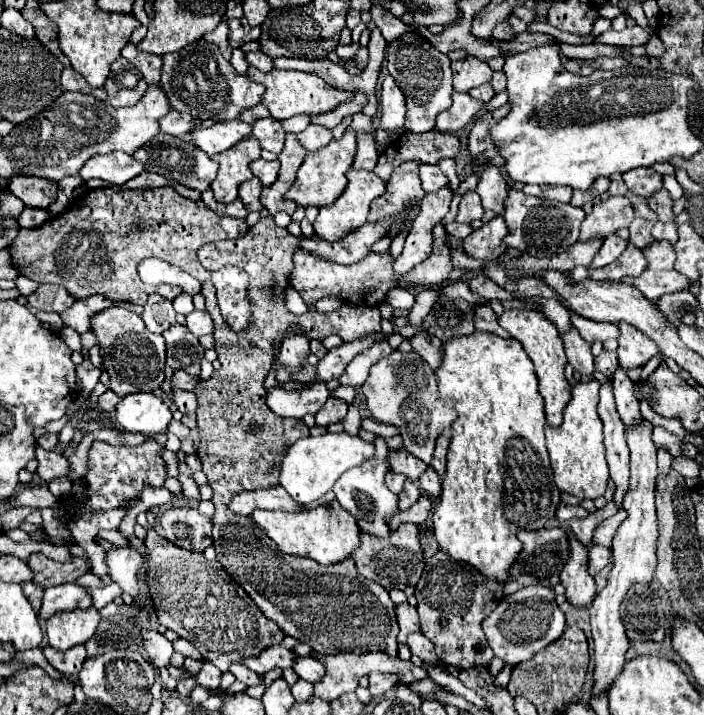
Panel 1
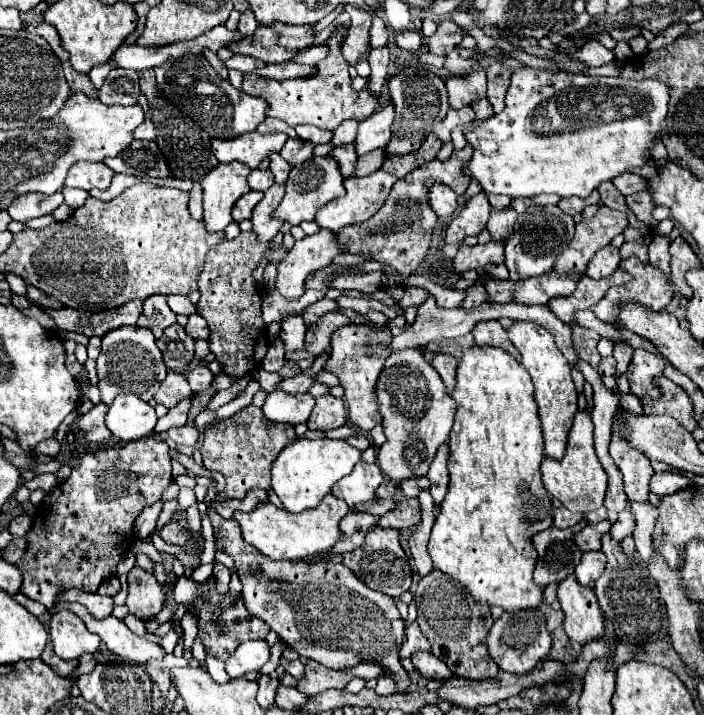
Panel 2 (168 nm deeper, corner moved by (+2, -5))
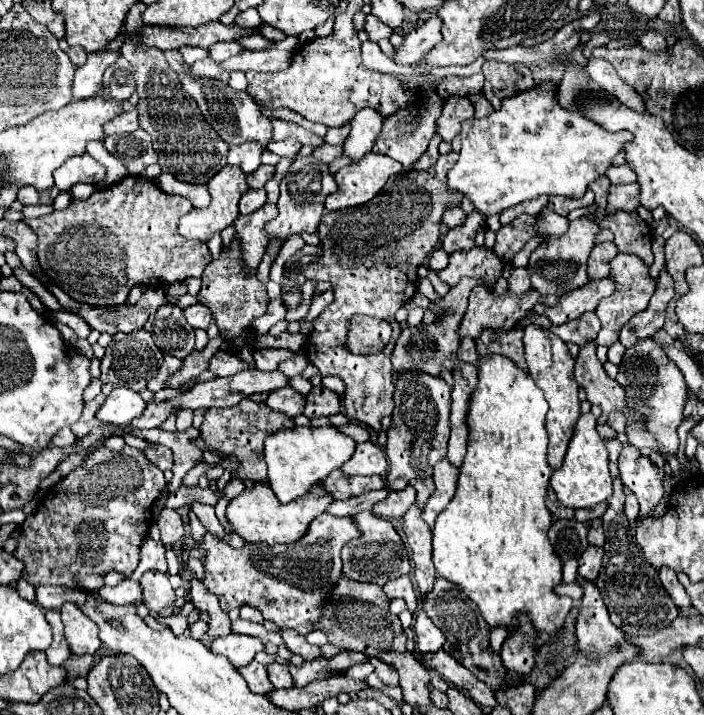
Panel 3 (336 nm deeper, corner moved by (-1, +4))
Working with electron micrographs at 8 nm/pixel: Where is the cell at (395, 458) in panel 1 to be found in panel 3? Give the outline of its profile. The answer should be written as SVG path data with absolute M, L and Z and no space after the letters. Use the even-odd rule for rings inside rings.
M421 478L421 480L417 480L417 482L411 482L411 486L417 490L417 500L415 500L415 504L417 504L419 508L423 508L425 502L429 500L431 492L435 490L433 478Z

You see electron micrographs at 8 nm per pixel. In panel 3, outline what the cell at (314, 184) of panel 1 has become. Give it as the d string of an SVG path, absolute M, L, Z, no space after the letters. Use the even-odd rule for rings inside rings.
M307 156L303 160L293 162L289 174L285 174L285 180L281 180L281 196L277 202L279 214L275 220L271 220L265 226L267 238L279 238L285 242L291 234L303 234L303 232L317 232L317 224L325 210L325 198L337 190L337 184L333 176L327 172L327 164L317 162L313 156Z

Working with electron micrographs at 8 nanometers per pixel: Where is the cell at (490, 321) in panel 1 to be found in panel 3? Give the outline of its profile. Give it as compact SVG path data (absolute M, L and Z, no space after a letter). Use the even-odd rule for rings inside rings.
M485 330L481 338L477 340L477 364L481 358L501 354L515 362L521 370L525 370L525 358L523 358L523 330L509 330L509 332L491 332Z

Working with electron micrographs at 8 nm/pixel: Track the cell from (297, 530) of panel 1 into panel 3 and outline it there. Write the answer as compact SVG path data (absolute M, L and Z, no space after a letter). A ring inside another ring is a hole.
M255 482L251 490L243 490L237 498L229 502L225 516L233 532L239 534L245 542L267 542L269 546L275 546L297 542L297 538L301 538L309 528L309 522L317 518L317 514L323 514L331 502L333 498L323 490L323 486L313 486L309 494L303 494L289 504L281 504L267 482Z

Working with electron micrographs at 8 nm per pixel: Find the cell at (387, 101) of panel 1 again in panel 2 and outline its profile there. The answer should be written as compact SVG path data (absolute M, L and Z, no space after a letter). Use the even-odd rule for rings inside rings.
M388 101L380 111L370 115L370 119L364 119L360 123L358 137L354 141L358 155L364 155L378 147L386 147L386 143L390 141L392 123L394 123L394 105L392 101Z

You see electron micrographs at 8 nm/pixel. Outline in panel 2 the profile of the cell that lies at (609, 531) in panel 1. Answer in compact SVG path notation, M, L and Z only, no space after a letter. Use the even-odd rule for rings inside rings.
M624 509L618 515L616 523L610 527L608 533L610 533L610 539L612 541L622 541L626 535L632 535L632 531L634 531L634 517L632 517L630 509Z

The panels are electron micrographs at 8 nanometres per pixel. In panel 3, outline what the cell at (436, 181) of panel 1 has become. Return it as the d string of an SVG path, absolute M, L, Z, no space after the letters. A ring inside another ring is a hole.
M449 208L449 210L445 210L445 214L443 214L443 224L445 224L447 228L459 228L459 226L463 226L463 224L465 224L465 214L463 214L463 210L461 210L461 208Z

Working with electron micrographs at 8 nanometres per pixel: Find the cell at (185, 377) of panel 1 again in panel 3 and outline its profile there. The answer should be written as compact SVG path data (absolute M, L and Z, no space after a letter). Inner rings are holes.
M221 350L217 356L211 358L209 370L213 370L217 376L233 376L243 370L249 370L249 364L243 362L237 354L231 354L229 350Z

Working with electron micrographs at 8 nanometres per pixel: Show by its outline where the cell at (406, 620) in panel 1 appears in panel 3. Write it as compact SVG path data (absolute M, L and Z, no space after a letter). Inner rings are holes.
M421 610L415 618L415 634L417 634L417 648L425 654L425 652L433 652L433 650L441 650L445 644L445 634L429 620L429 616Z

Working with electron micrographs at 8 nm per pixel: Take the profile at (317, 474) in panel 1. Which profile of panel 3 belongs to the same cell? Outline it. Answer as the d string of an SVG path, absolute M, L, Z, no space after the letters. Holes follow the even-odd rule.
M293 426L279 430L265 440L265 462L267 462L267 484L279 502L291 502L297 496L309 492L311 486L319 484L331 470L343 466L355 450L353 438L339 432L335 426Z

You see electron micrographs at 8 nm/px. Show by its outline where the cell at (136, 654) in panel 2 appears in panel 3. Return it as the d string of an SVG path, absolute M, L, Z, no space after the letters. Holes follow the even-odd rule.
M37 586L35 600L45 610L59 610L59 586Z

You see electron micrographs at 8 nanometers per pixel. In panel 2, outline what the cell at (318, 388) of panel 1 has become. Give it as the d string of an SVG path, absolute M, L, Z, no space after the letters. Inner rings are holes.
M272 391L266 397L266 403L262 407L264 415L276 423L306 423L316 399L310 393L284 393L284 391Z

